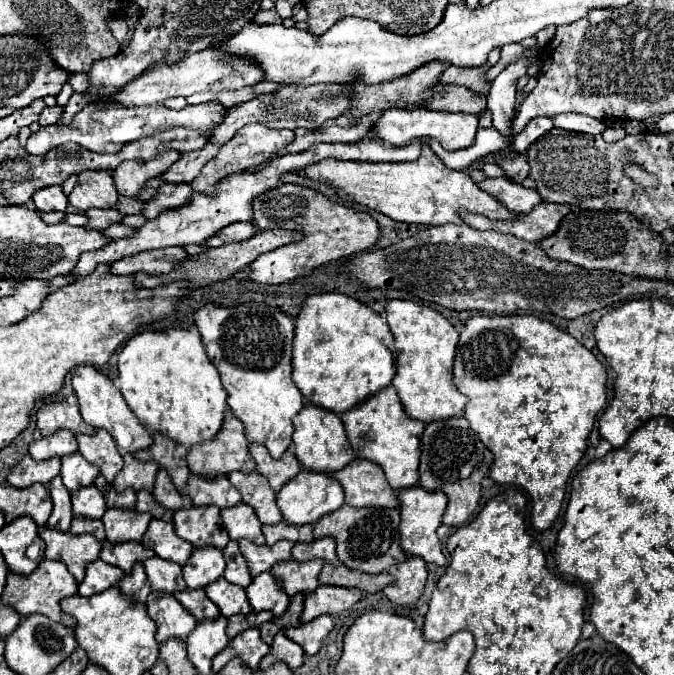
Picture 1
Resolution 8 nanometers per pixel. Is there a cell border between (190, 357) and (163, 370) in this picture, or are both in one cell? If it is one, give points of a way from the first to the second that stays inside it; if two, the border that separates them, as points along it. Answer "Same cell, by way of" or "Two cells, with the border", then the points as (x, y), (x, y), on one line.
Same cell, by way of (179, 353)

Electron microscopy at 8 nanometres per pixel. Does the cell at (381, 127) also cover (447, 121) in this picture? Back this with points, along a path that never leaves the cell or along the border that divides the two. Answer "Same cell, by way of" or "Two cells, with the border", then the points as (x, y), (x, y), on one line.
Same cell, by way of (398, 135)

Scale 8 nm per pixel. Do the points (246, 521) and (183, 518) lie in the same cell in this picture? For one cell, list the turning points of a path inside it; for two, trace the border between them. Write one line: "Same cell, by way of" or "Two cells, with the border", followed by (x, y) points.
Two cells, with the border (221, 509), (223, 529), (226, 529), (226, 532), (228, 533), (230, 540)

